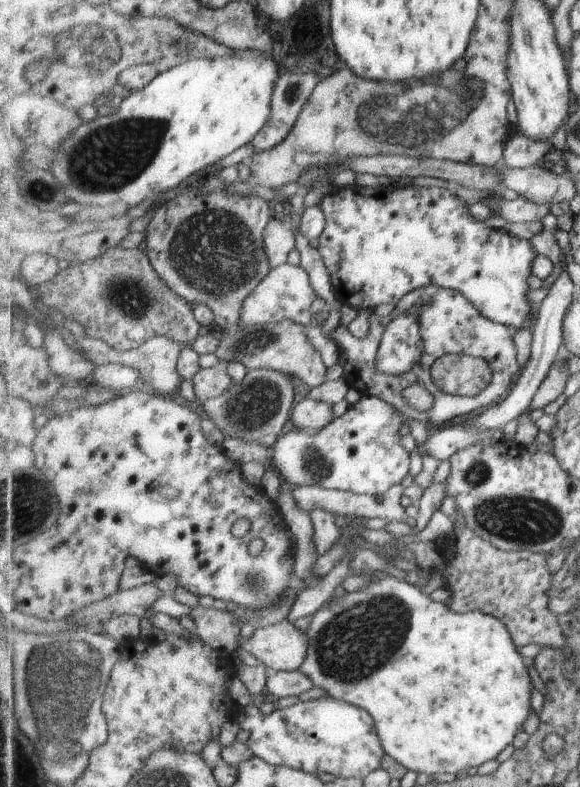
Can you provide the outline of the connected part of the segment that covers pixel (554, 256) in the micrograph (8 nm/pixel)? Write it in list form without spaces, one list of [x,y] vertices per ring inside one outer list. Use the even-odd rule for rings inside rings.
[[[551,213],[547,214],[543,220],[539,220],[543,224],[543,232],[535,234],[533,238],[529,238],[531,248],[535,250],[535,254],[544,255],[553,261],[555,270],[554,273],[546,280],[545,286],[553,286],[553,283],[562,271],[563,252],[559,243],[555,239],[556,229],[556,216]]]

